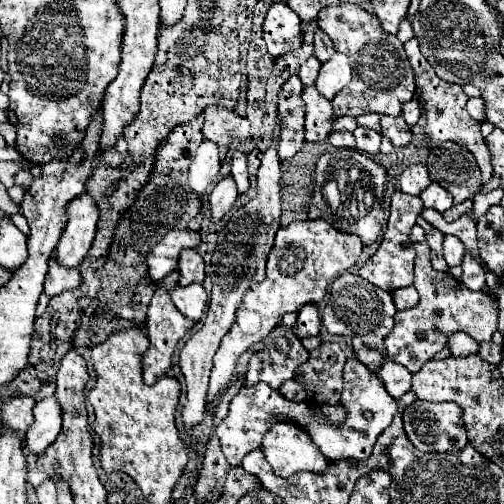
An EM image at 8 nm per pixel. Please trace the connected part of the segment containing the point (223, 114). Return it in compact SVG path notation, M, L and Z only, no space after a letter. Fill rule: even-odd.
M209 105L205 109L203 135L207 139L213 139L219 145L219 155L221 155L221 159L225 159L233 139L249 137L249 119L237 115L235 111L227 109L227 107Z

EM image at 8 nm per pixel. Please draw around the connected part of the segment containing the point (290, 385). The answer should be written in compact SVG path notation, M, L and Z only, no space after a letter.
M289 379L289 381L285 381L285 383L281 385L281 393L283 393L287 399L293 399L293 401L305 401L305 399L307 399L305 389L303 389L297 381L293 381L293 379Z

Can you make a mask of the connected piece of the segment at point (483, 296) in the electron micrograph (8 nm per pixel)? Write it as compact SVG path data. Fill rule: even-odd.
M419 225L411 229L411 243L417 251L413 287L419 291L419 303L395 315L395 327L385 339L385 351L393 361L405 365L411 373L417 373L425 361L429 361L437 351L445 349L449 335L455 331L471 335L477 343L491 341L491 335L497 331L497 307L485 291L469 291L449 273L439 273L431 267L431 249Z

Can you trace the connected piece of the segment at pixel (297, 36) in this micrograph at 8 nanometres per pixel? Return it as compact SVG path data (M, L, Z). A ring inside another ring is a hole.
M275 3L263 23L263 39L273 57L281 57L301 45L301 19L285 3Z

